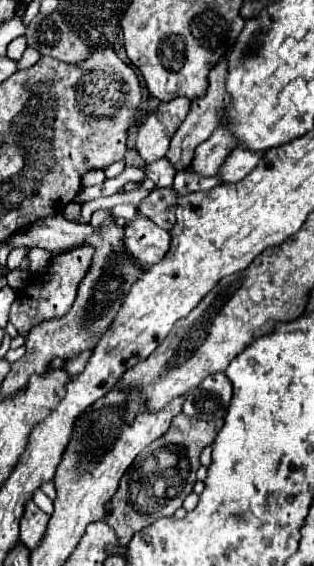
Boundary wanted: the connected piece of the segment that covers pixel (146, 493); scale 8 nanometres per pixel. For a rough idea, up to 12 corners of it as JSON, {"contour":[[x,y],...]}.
{"contour":[[178,414],[140,452],[106,522],[120,546],[192,492],[220,426]]}

